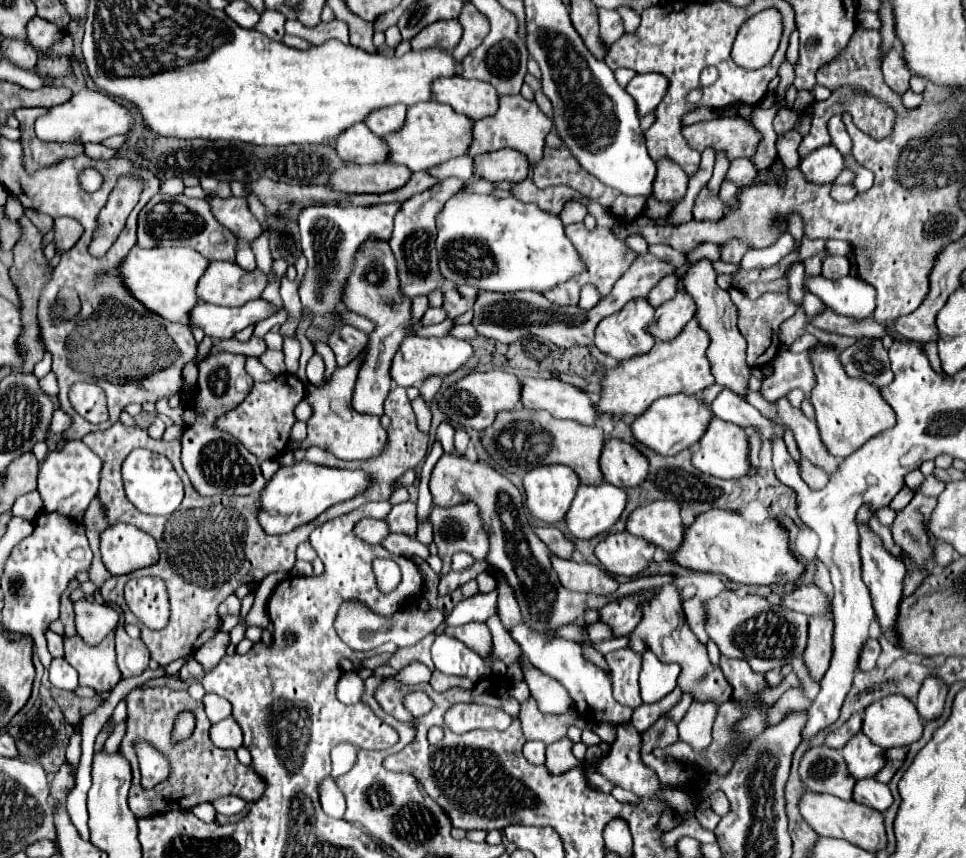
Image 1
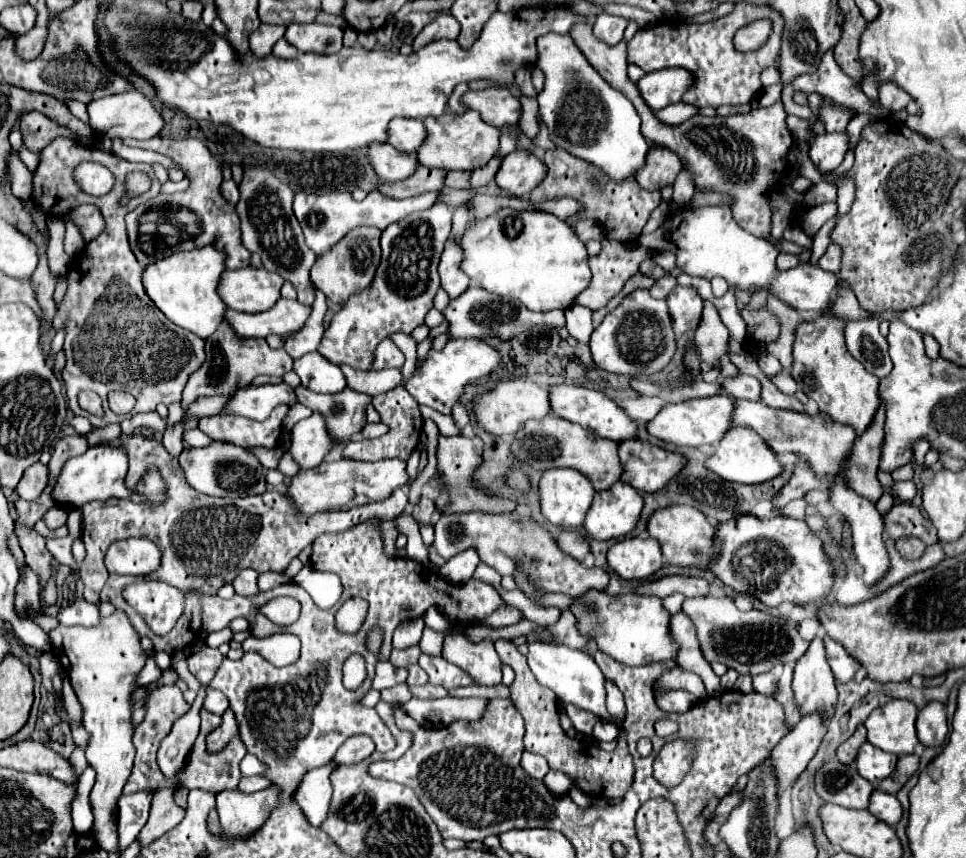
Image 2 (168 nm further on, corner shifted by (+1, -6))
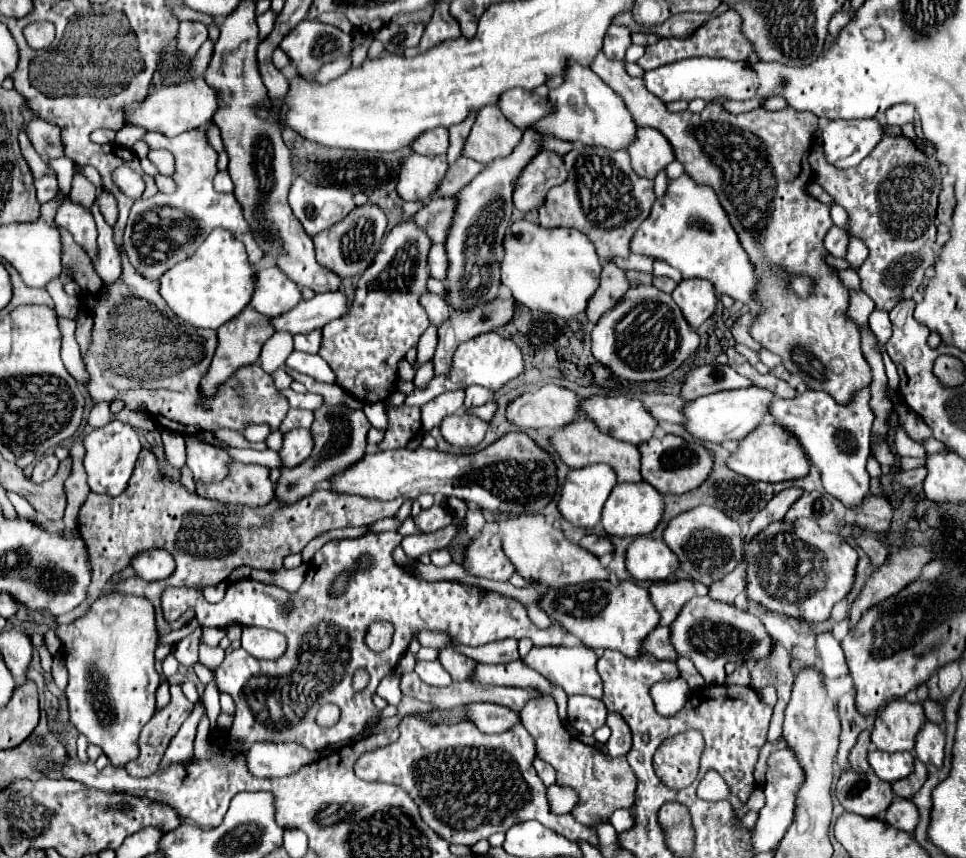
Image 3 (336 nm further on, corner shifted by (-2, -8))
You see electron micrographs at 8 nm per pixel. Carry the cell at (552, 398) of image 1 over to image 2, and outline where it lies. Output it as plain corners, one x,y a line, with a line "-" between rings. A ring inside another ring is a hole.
555,385
555,389
551,389
551,409
559,417
563,417
571,423
579,423
583,429
593,431
599,437
613,439
617,443
637,437
637,423
613,399
609,399
607,395
593,391
593,389
573,387
573,385

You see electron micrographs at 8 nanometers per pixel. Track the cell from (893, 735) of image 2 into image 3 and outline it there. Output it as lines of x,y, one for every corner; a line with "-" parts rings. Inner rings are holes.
906,699
890,701
876,717
872,729
872,743
876,749
886,753
914,751
916,733
924,725
924,709
920,703
910,703

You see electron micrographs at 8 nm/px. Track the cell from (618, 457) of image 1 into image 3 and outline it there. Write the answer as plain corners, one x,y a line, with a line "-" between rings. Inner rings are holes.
664,435
662,439
654,437
642,445
638,445
642,455
642,481
650,483
662,495
682,495
696,489
712,471
712,455
696,441
688,443
676,435

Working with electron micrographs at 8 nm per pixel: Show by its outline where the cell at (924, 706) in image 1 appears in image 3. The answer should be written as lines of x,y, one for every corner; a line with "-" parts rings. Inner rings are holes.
926,721
922,731
916,735
916,755
920,761
926,765
942,767
944,761
944,743
946,743
946,733
940,729
940,725

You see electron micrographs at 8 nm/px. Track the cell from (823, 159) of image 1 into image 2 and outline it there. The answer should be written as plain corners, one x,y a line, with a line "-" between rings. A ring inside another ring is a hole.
845,131
821,133
811,141
809,157
813,159
813,163
821,173
827,173
837,169
843,163
847,149
849,149
849,135

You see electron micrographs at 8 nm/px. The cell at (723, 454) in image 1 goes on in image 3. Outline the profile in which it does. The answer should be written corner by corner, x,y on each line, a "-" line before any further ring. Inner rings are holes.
764,419
760,423
760,427
756,427
750,435
746,435
740,441
738,449
726,461
726,467
730,467
734,473
754,479
754,481
778,483
778,481
790,481
790,479
804,477
810,469
810,463
808,463
802,447
798,445
798,441
792,435
788,435
788,431
784,431
782,427

